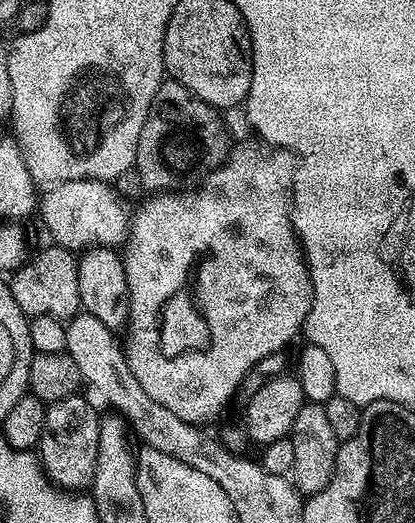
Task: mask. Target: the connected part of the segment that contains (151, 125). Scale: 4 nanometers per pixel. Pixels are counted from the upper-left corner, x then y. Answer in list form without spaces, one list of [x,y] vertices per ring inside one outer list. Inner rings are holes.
[[[164,80],[150,105],[148,120],[140,128],[140,140],[136,144],[135,167],[138,168],[145,189],[150,192],[190,192],[205,183],[206,179],[219,170],[232,153],[230,138],[226,135],[223,115],[214,107],[200,100],[184,84]]]

